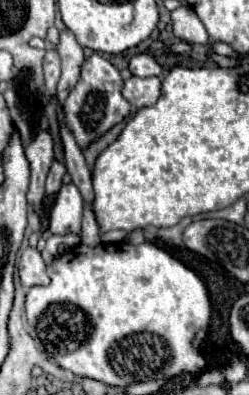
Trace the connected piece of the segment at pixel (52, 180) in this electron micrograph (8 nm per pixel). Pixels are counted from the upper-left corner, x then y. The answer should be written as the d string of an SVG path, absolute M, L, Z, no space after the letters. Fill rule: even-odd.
M55 161L51 165L51 171L47 175L47 195L55 195L61 187L61 179L63 179L63 173L65 173L65 165L61 165L59 161Z

